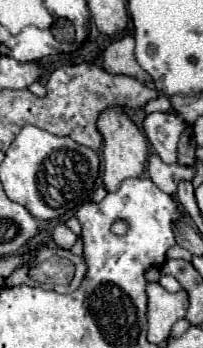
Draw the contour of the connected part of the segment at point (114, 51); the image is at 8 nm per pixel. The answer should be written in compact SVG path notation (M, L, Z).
M125 36L125 38L121 38L121 40L111 42L111 44L103 50L103 68L105 68L109 74L127 74L127 76L137 78L137 80L143 82L143 84L149 84L151 78L149 78L149 74L137 64L135 54L133 54L133 48L135 48L135 40L133 40L131 36Z

